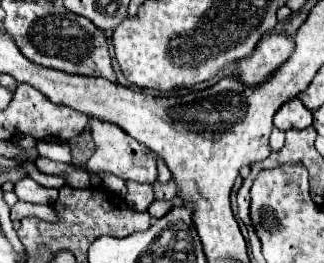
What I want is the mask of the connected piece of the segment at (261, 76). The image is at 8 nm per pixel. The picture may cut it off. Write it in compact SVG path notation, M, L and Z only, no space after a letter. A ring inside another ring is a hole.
M265 35L259 45L255 47L253 55L245 57L243 61L237 63L237 73L235 77L243 81L245 85L257 85L261 81L267 81L269 73L275 73L287 57L291 57L295 49L295 41L285 37L285 35Z

